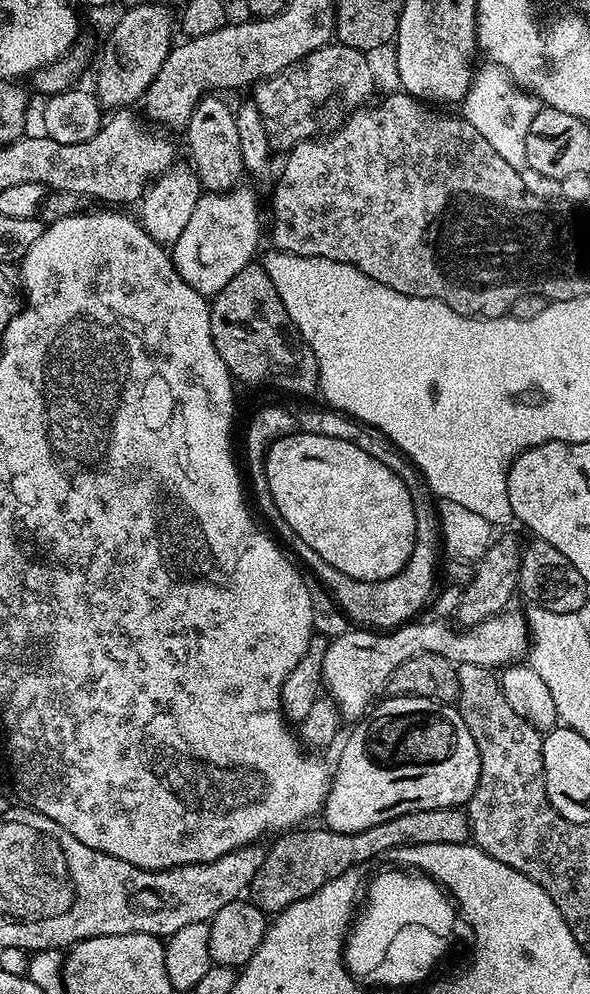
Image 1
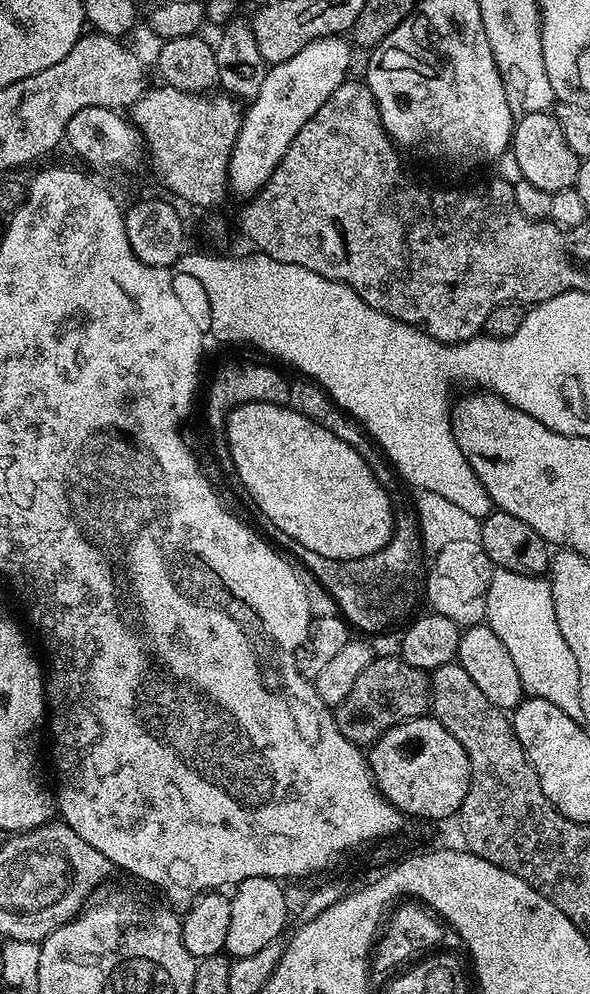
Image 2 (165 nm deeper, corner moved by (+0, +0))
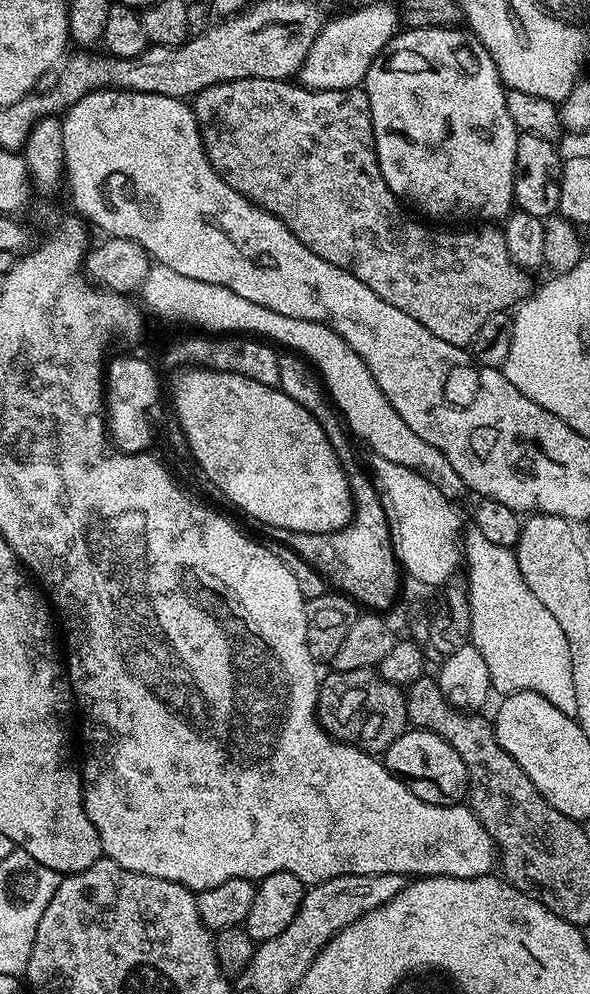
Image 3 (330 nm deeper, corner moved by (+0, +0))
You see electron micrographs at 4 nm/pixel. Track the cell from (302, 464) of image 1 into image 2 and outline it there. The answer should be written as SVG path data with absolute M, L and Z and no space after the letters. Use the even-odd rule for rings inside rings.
M250 402L240 404L233 409L227 418L227 433L229 450L233 456L238 481L240 480L241 486L248 491L249 498L256 503L257 510L262 514L261 517L274 522L278 529L282 530L284 534L288 534L292 544L301 544L306 546L306 550L314 550L314 554L322 554L322 558L334 558L335 560L366 558L375 552L385 551L391 545L392 534L396 526L393 497L380 485L380 480L370 470L370 466L364 461L362 454L358 454L358 450L354 450L354 446L342 442L342 438L338 438L333 432L326 430L317 421L312 421L303 413L296 412L292 407L270 402Z

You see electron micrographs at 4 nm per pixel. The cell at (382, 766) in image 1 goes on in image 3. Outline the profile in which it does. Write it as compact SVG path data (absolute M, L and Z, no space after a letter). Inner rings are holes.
M424 728L406 730L386 751L382 763L388 771L398 777L422 802L431 804L458 804L468 794L468 768L462 762L458 750L450 746L438 734Z

